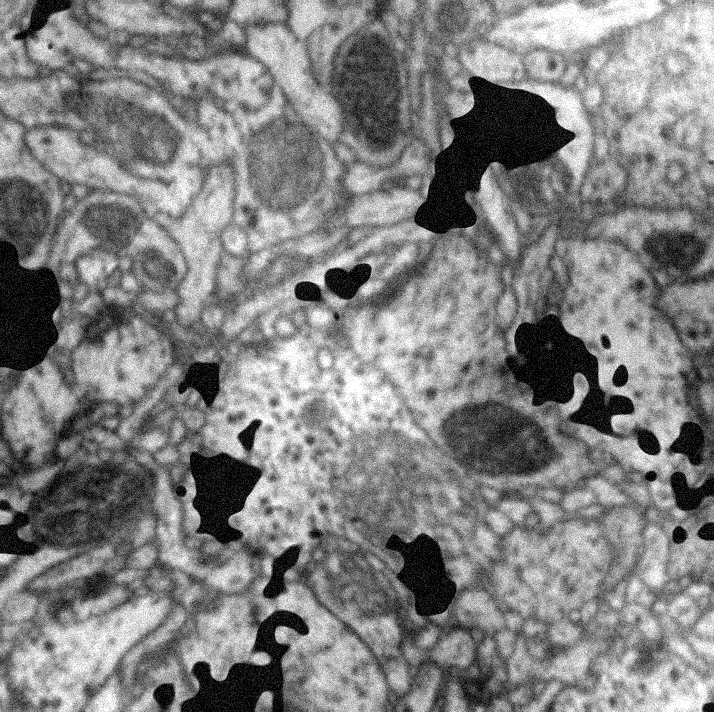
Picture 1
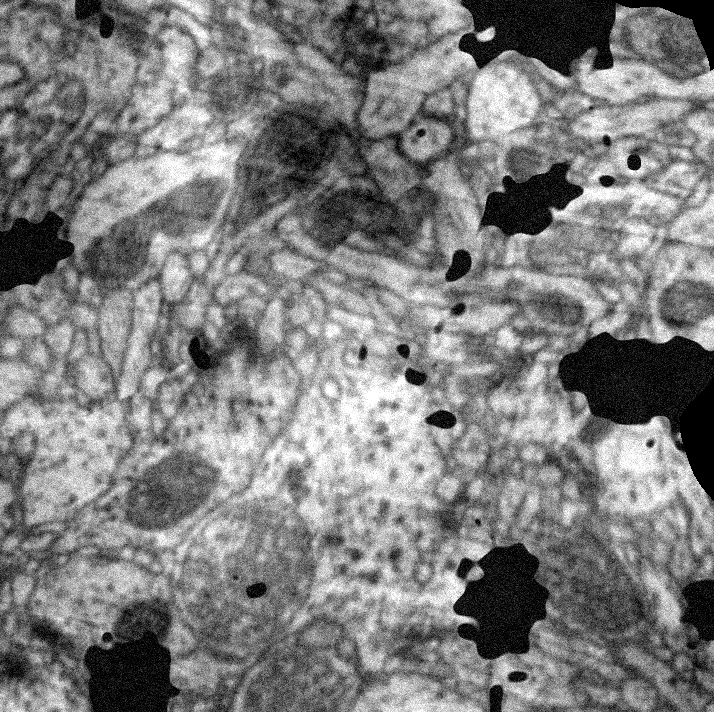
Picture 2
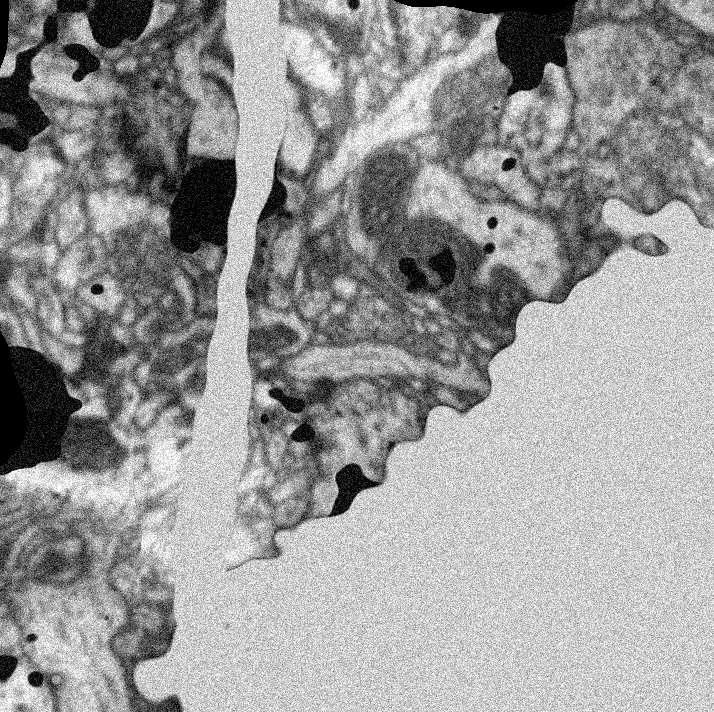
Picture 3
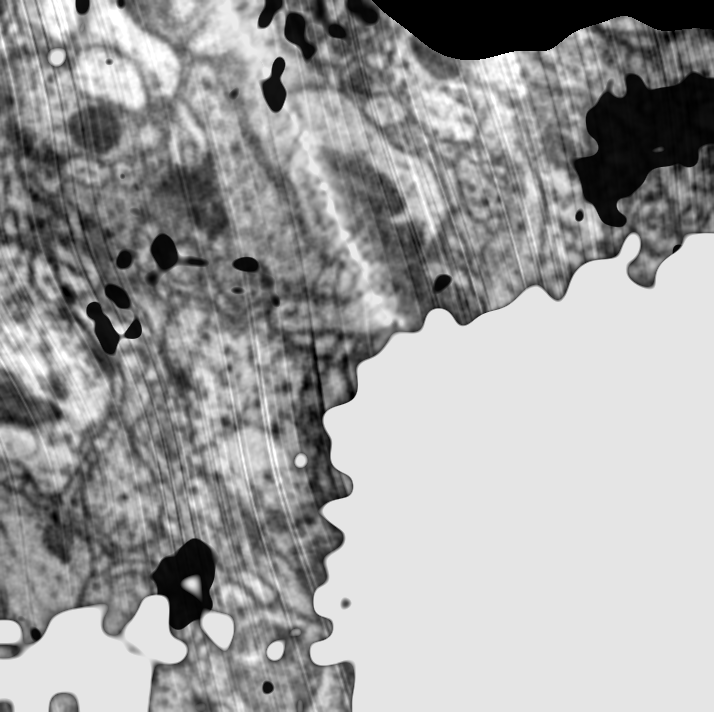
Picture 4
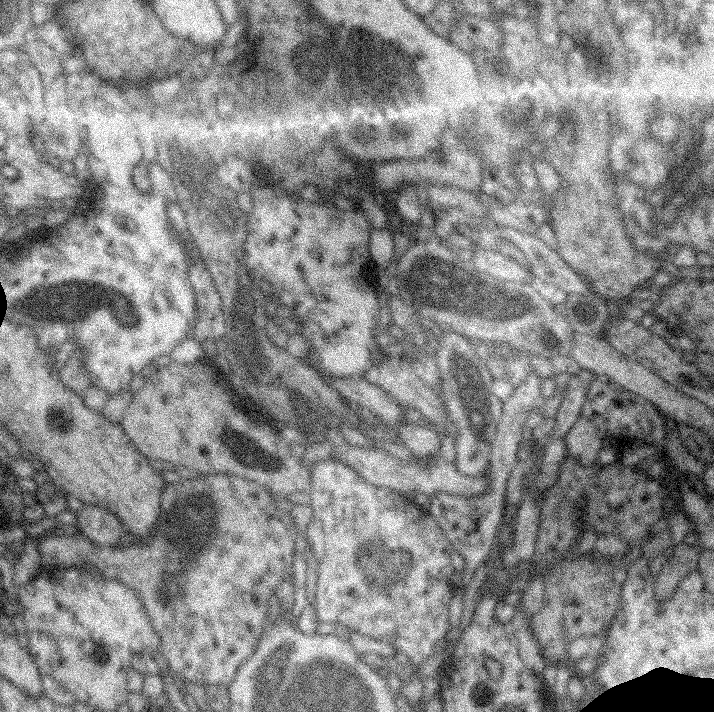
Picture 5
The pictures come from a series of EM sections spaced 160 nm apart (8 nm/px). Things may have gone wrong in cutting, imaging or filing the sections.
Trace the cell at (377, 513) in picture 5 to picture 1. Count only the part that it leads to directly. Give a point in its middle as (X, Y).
(353, 590)

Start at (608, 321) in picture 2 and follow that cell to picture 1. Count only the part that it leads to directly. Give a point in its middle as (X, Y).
(102, 267)

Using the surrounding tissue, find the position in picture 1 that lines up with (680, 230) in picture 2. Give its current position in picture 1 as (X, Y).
(18, 125)

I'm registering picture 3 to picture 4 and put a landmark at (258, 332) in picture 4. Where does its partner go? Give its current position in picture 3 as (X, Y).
(370, 371)

